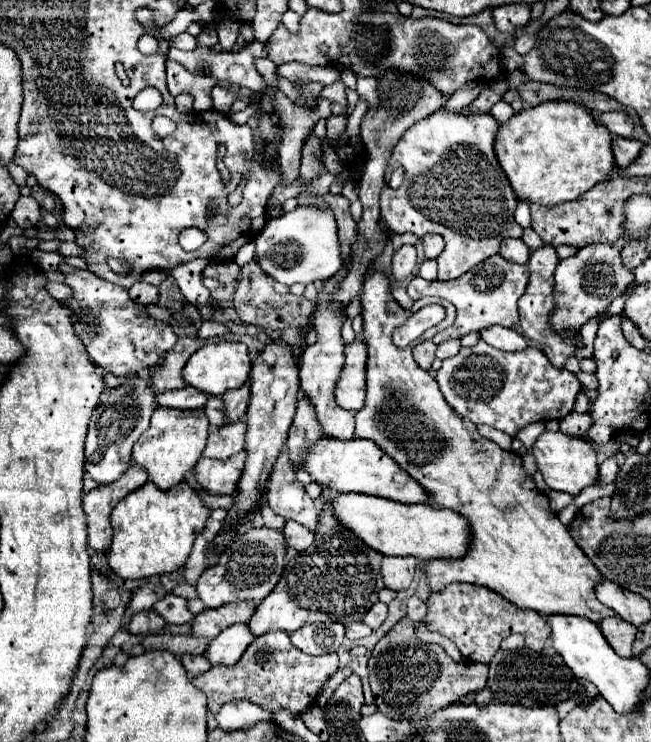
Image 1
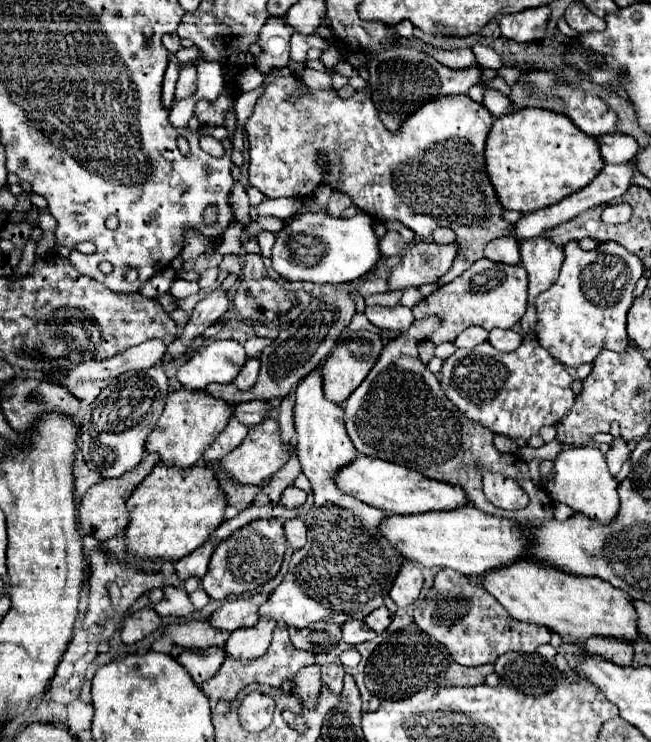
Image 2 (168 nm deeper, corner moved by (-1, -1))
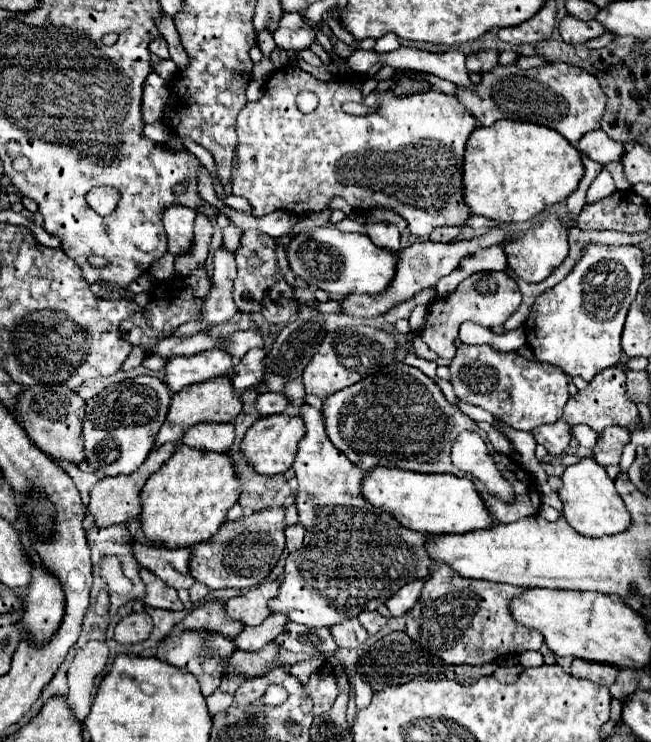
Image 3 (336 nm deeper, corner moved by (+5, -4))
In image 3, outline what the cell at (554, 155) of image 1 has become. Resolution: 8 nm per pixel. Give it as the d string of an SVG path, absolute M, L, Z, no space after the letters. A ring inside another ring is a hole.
M499 121L491 127L477 127L467 141L467 159L463 163L463 185L467 205L475 215L485 215L497 223L521 223L537 217L545 209L567 199L585 175L583 155L557 131L527 121Z

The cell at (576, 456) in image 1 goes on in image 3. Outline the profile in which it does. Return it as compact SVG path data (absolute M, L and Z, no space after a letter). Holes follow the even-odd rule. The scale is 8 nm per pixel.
M583 457L579 459L579 463L569 465L561 475L561 481L563 485L559 489L559 499L563 503L563 517L575 531L587 537L601 537L625 531L629 527L631 517L619 493L615 491L613 481L607 477L605 469L593 457Z

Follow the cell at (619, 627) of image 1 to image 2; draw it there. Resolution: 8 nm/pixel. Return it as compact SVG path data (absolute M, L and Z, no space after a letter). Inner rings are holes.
M589 638L585 642L585 654L587 656L601 656L603 660L609 660L617 666L631 666L633 646L629 642L623 642L623 640Z

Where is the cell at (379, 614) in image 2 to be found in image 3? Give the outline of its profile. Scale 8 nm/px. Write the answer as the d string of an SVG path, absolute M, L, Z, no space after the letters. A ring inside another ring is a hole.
M363 611L363 613L359 613L359 623L365 627L365 631L369 635L375 635L377 631L381 631L387 625L387 619L381 617L377 611Z

